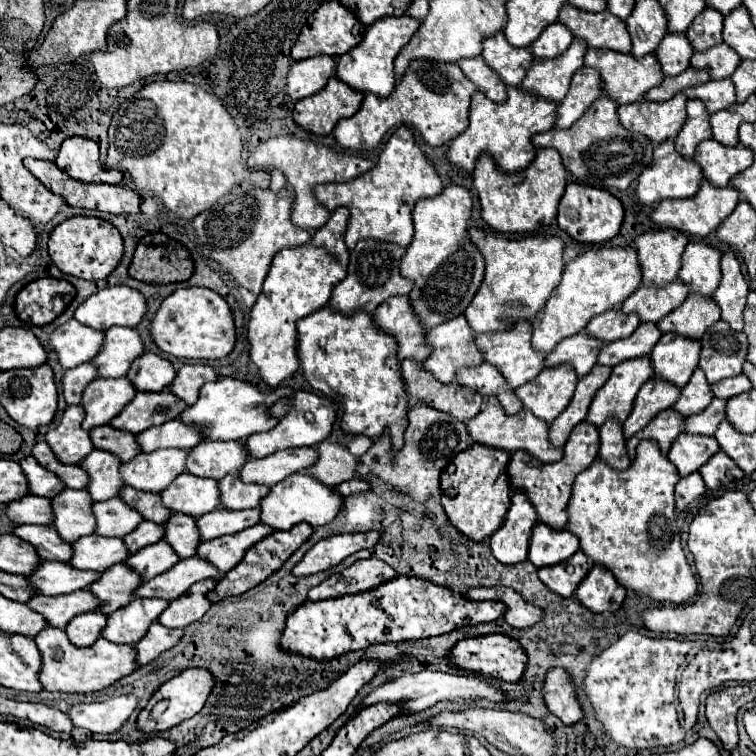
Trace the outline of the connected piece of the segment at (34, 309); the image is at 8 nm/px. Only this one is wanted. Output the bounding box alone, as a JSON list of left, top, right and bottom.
[15,279,75,325]

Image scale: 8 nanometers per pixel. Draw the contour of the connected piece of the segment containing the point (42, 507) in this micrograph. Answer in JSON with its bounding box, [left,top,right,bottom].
[7,495,51,525]

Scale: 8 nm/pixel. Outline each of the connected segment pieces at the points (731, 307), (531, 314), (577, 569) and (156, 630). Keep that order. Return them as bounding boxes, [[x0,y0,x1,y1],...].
[[713,251,749,331],[465,227,563,335],[539,551,589,597],[135,623,183,665]]

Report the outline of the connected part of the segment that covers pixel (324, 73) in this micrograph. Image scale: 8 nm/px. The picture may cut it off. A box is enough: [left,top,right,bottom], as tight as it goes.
[287,55,335,101]

